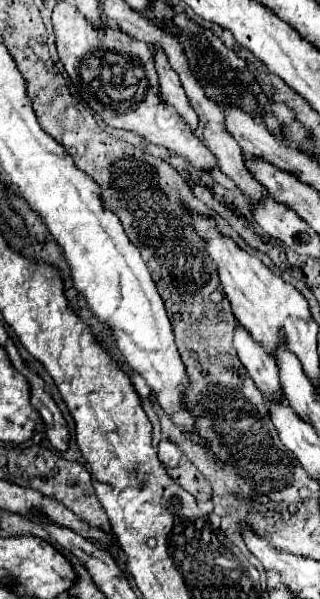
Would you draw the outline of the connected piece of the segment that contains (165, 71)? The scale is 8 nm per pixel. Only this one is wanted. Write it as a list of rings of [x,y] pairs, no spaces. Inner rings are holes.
[[[159,48],[155,52],[155,68],[159,72],[159,84],[161,84],[161,94],[163,94],[165,102],[171,104],[179,112],[179,116],[191,126],[191,130],[195,130],[197,124],[199,124],[197,112],[191,108],[191,104],[189,104],[189,100],[185,96],[185,90],[183,90],[183,86],[179,82],[177,72],[169,66],[167,56]]]

